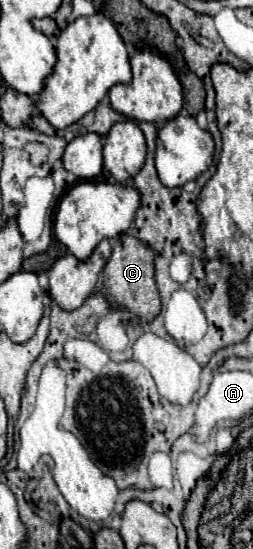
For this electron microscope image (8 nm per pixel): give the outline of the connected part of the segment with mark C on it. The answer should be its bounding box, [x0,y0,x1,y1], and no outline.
[104,232,160,320]

